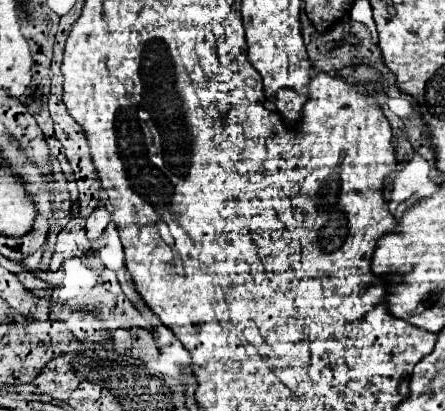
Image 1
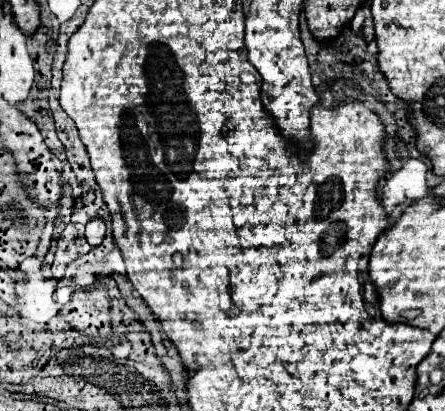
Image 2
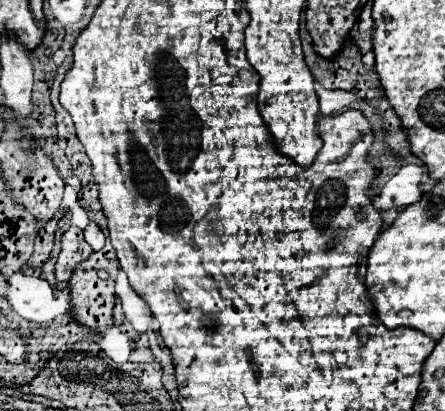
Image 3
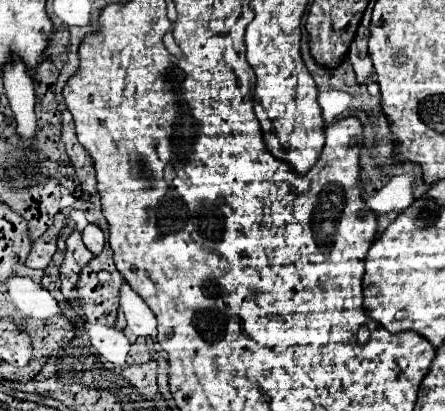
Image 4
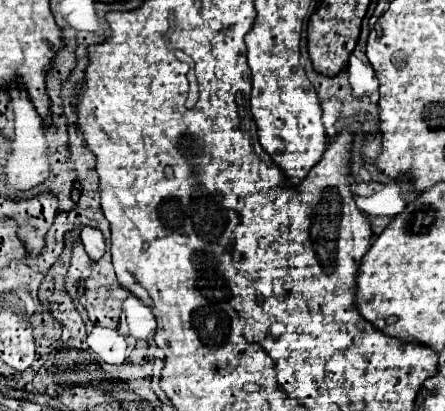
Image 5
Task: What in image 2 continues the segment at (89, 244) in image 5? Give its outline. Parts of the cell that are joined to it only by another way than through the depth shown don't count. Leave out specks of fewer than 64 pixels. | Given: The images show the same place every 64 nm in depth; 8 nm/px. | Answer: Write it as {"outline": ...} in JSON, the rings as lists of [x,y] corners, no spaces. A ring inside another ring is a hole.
{"outline":[[[92,218],[86,224],[86,240],[90,246],[98,246],[104,240],[106,234],[106,222],[102,218]]]}

